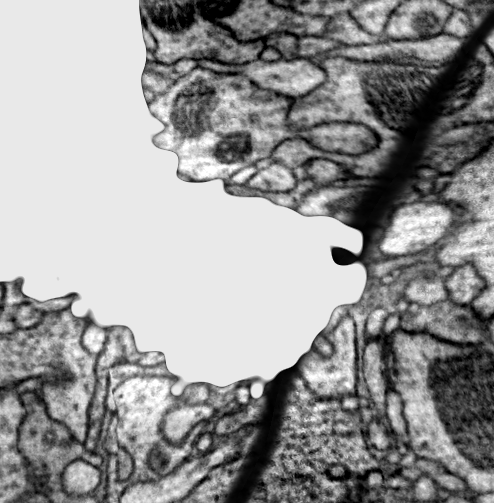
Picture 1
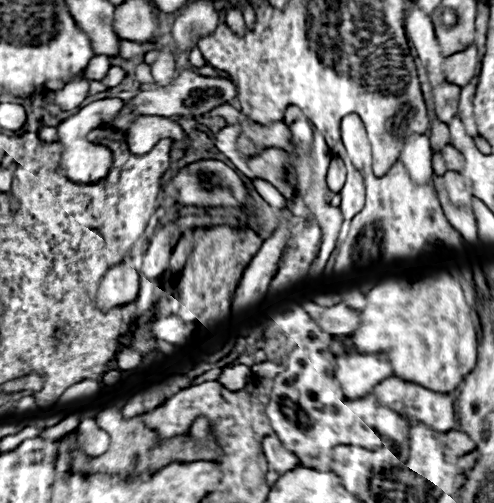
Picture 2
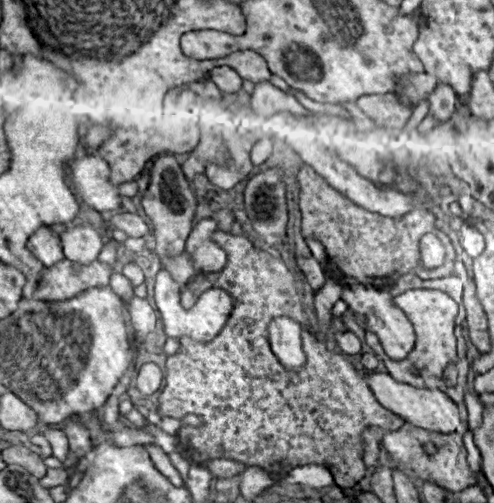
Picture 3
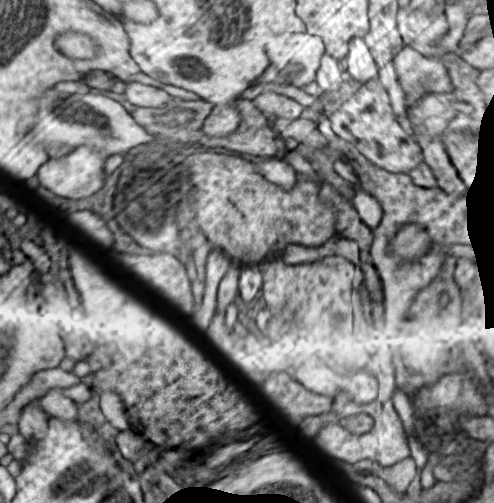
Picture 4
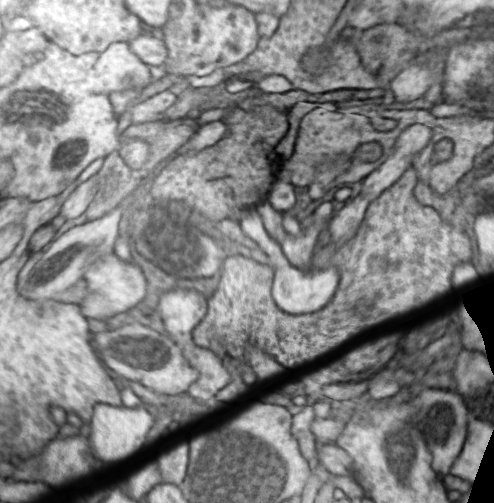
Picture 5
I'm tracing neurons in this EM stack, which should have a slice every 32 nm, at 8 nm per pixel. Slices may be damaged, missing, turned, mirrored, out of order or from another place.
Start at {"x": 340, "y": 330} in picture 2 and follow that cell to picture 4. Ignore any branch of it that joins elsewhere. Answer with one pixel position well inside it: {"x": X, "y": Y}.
{"x": 330, "y": 75}

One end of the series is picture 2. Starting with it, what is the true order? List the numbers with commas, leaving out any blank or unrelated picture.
2, 3, 1, 5, 4

